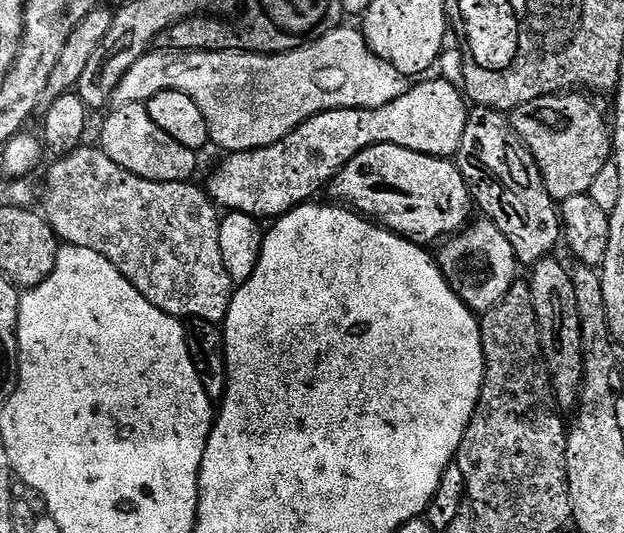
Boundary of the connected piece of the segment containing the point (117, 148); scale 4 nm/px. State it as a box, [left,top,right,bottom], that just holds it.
[98,104,196,182]

